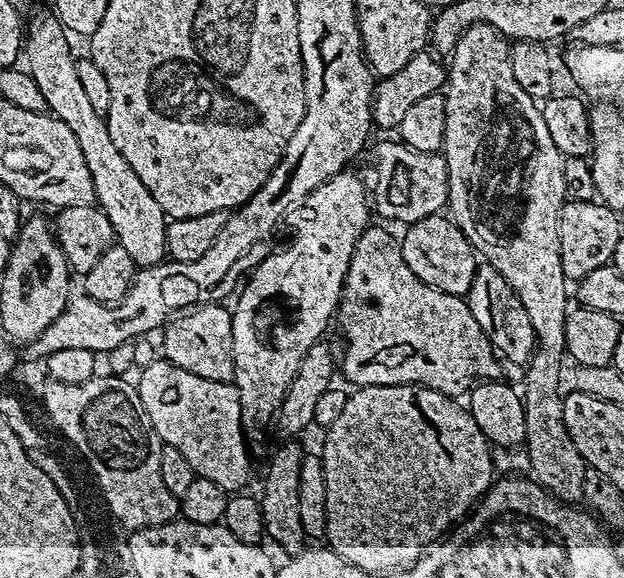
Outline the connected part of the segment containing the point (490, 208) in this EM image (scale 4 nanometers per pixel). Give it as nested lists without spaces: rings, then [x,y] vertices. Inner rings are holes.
[[[488,23],[473,24],[461,35],[454,51],[450,52],[445,84],[445,137],[441,154],[447,162],[450,214],[476,252],[482,258],[484,255],[490,267],[497,269],[497,273],[501,273],[509,285],[513,285],[517,297],[521,297],[525,311],[529,313],[529,319],[533,321],[537,346],[526,364],[527,380],[521,386],[527,439],[525,450],[530,457],[530,472],[536,483],[560,502],[569,505],[580,502],[586,494],[585,475],[589,471],[563,420],[563,395],[559,391],[559,382],[563,379],[563,359],[567,355],[565,321],[569,310],[569,280],[561,269],[559,236],[559,218],[567,199],[563,172],[565,157],[557,145],[553,145],[553,137],[549,137],[540,104],[529,97],[529,93],[521,89],[517,77],[513,77],[511,43]]]

